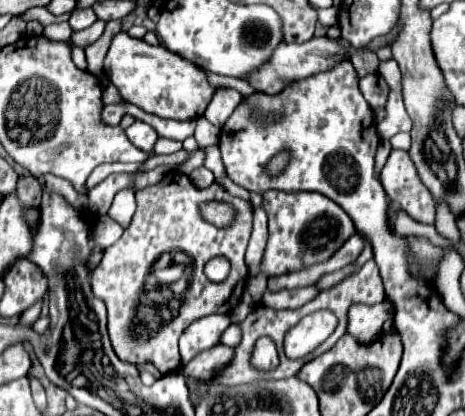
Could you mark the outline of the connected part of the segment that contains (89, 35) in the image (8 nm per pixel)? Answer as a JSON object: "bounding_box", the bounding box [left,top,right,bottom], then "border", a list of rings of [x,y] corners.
{"bounding_box":[70,21,106,49],"border":[[[96,21],[90,29],[82,29],[82,31],[78,31],[78,33],[72,33],[70,41],[74,41],[74,45],[78,45],[78,47],[84,49],[84,47],[92,45],[92,43],[104,33],[104,27],[106,27],[104,21]]]}

